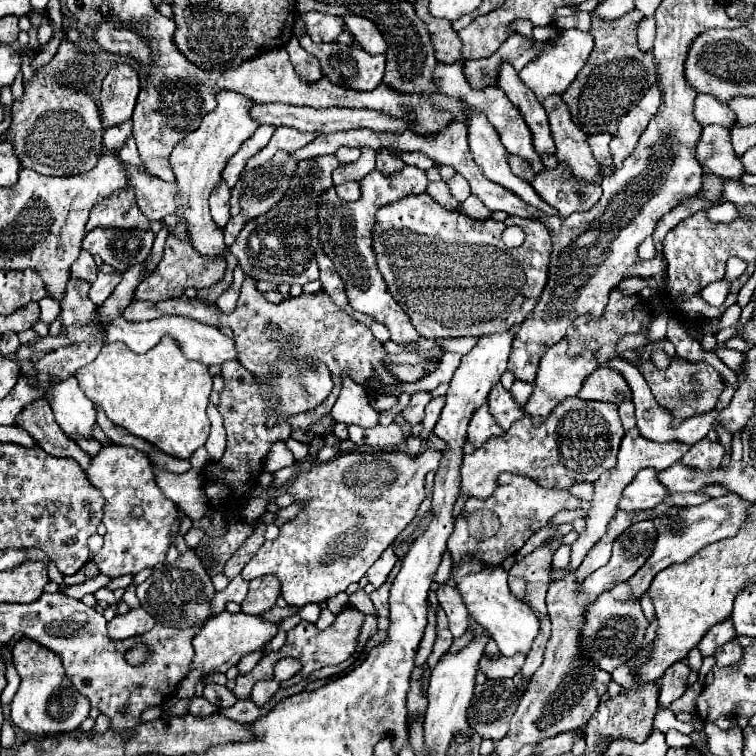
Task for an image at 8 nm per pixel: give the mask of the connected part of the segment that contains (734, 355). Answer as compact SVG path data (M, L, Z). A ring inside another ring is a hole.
M716 345L716 347L714 347L714 353L716 353L730 369L734 369L734 371L738 371L738 367L742 365L742 359L744 359L744 355L742 355L740 351L734 351L734 349L728 349L728 347L722 347L722 345Z

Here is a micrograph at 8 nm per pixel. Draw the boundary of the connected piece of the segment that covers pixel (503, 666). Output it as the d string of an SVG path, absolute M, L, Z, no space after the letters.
M524 655L514 657L498 657L498 659L486 659L480 661L480 671L484 671L490 679L502 679L502 677L514 677L514 673L524 665Z

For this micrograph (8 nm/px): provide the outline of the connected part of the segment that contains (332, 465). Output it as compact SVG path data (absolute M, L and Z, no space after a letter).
M426 449L416 457L408 457L404 451L354 451L300 471L290 483L288 493L294 495L294 501L306 501L304 509L296 519L280 527L276 541L266 541L258 549L258 553L242 569L240 577L244 581L252 581L254 577L264 575L278 577L286 603L294 607L320 603L346 591L350 583L360 581L360 577L380 557L380 553L390 547L398 533L414 519L418 505L424 499L424 477L428 471L438 471L440 459L442 451L438 449Z

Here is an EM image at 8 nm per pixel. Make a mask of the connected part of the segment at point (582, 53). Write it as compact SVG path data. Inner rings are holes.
M579 29L564 30L560 39L558 39L558 43L552 45L552 47L546 47L544 53L538 59L528 63L520 71L520 77L534 91L536 99L542 103L548 95L554 95L554 93L560 95L574 81L574 77L578 75L578 72L588 60L593 46L593 37L589 32L583 32Z

